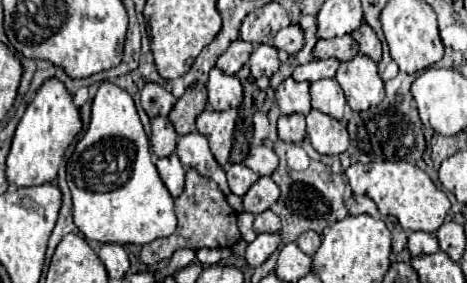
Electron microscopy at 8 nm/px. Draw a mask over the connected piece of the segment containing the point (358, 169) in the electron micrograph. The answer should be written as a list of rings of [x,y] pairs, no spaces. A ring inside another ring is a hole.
[[[377,160],[362,164],[351,164],[345,170],[347,182],[353,188],[353,194],[367,194],[375,200],[381,214],[391,214],[399,220],[403,230],[423,230],[423,232],[435,232],[447,218],[451,202],[443,190],[439,190],[427,172],[417,168],[411,162],[405,160]]]

